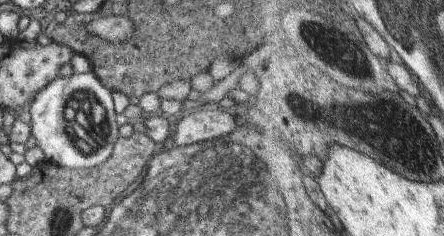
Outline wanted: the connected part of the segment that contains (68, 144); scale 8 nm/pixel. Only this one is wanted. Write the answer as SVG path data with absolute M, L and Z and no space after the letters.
M93 71L55 76L29 101L30 135L43 152L43 162L69 169L99 167L118 138L110 91Z

